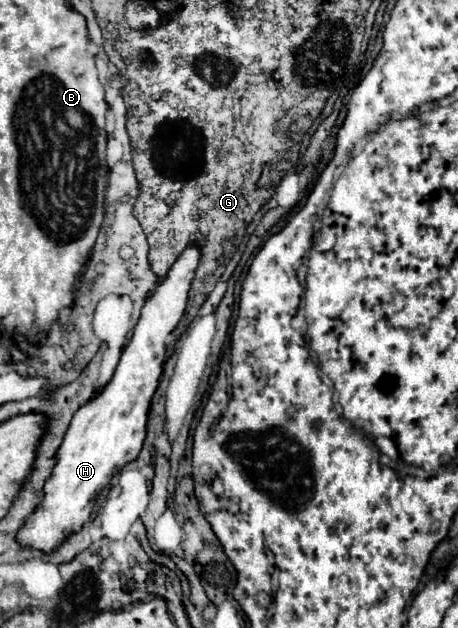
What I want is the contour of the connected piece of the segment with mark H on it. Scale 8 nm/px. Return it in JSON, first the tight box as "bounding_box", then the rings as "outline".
{"bounding_box":[17,246,201,554],"outline":[[[189,246],[175,260],[165,280],[157,284],[155,294],[147,298],[133,338],[123,350],[111,382],[73,416],[63,444],[55,454],[53,472],[43,486],[43,500],[27,516],[27,520],[23,520],[23,526],[17,532],[17,540],[21,546],[41,550],[45,554],[59,548],[59,544],[63,544],[67,536],[73,536],[75,532],[79,532],[79,528],[85,526],[97,502],[97,496],[111,482],[113,474],[139,456],[145,440],[145,424],[151,398],[159,386],[159,378],[163,372],[167,352],[165,340],[183,316],[199,256],[201,250],[197,246]]]}

